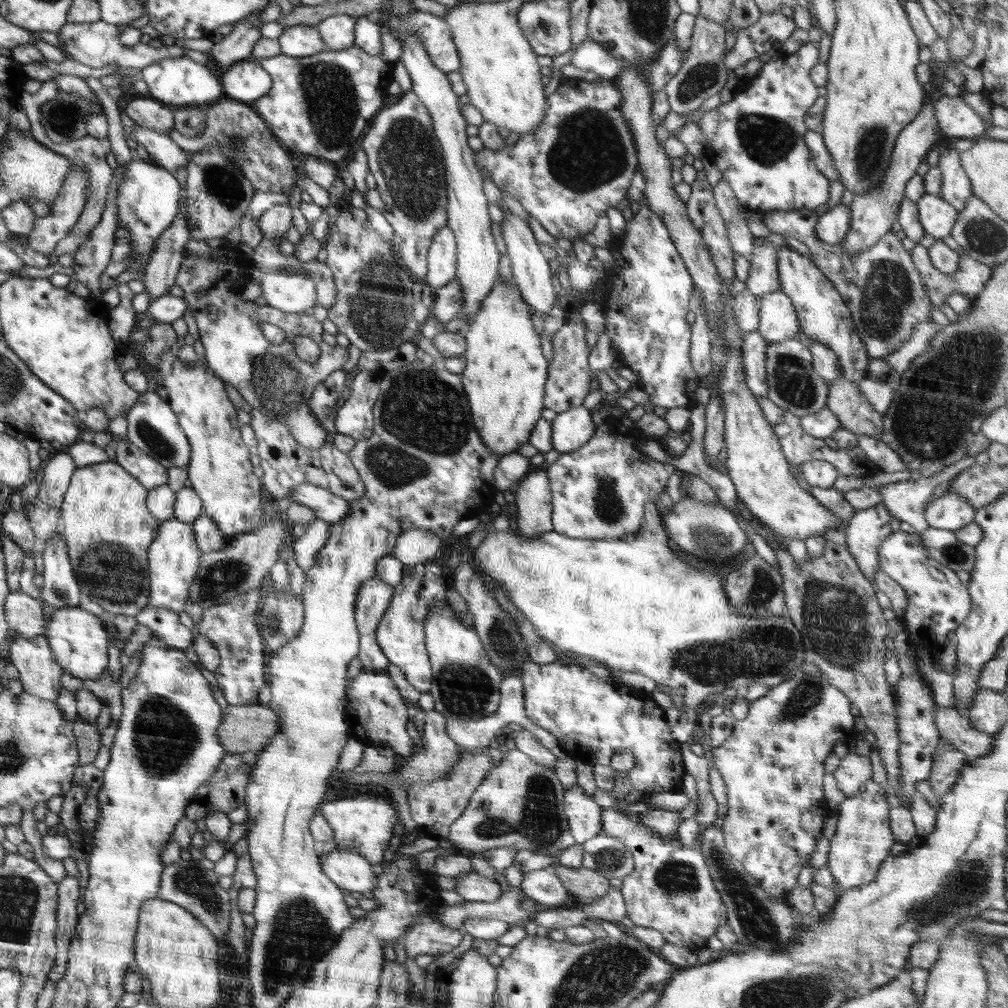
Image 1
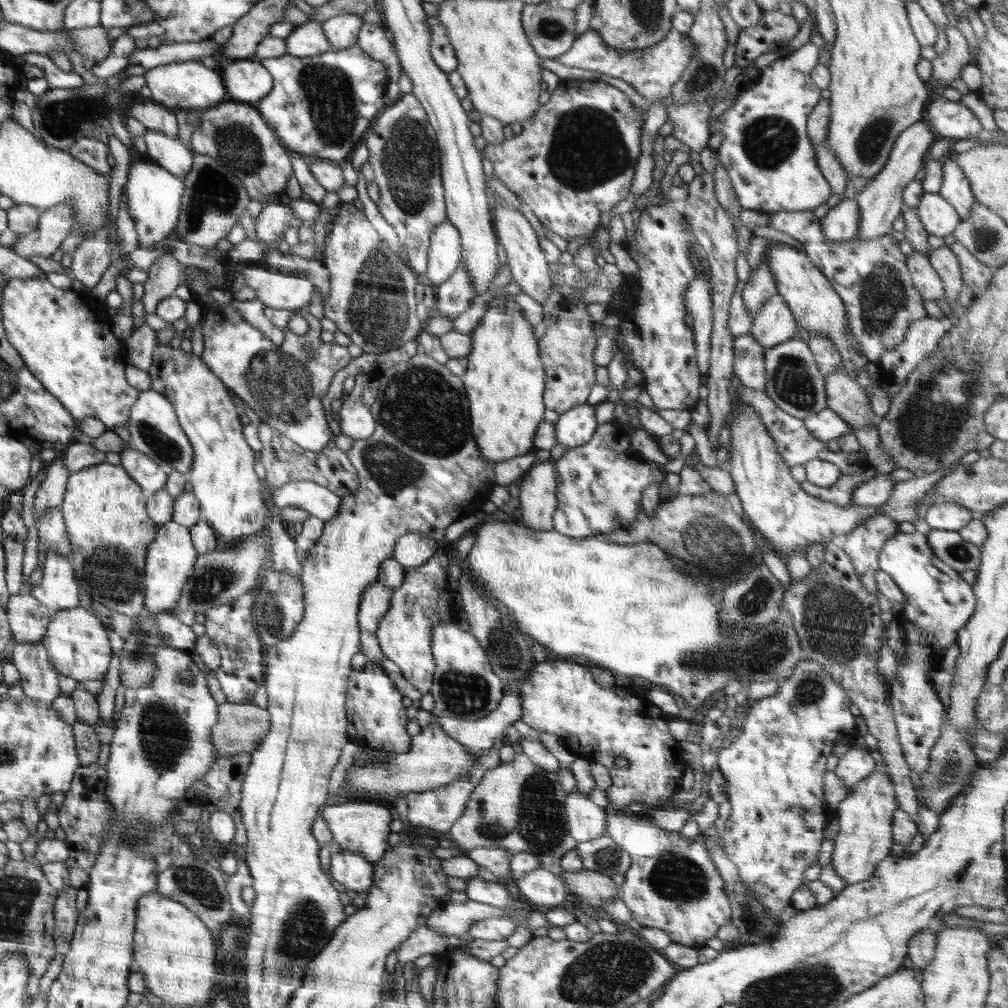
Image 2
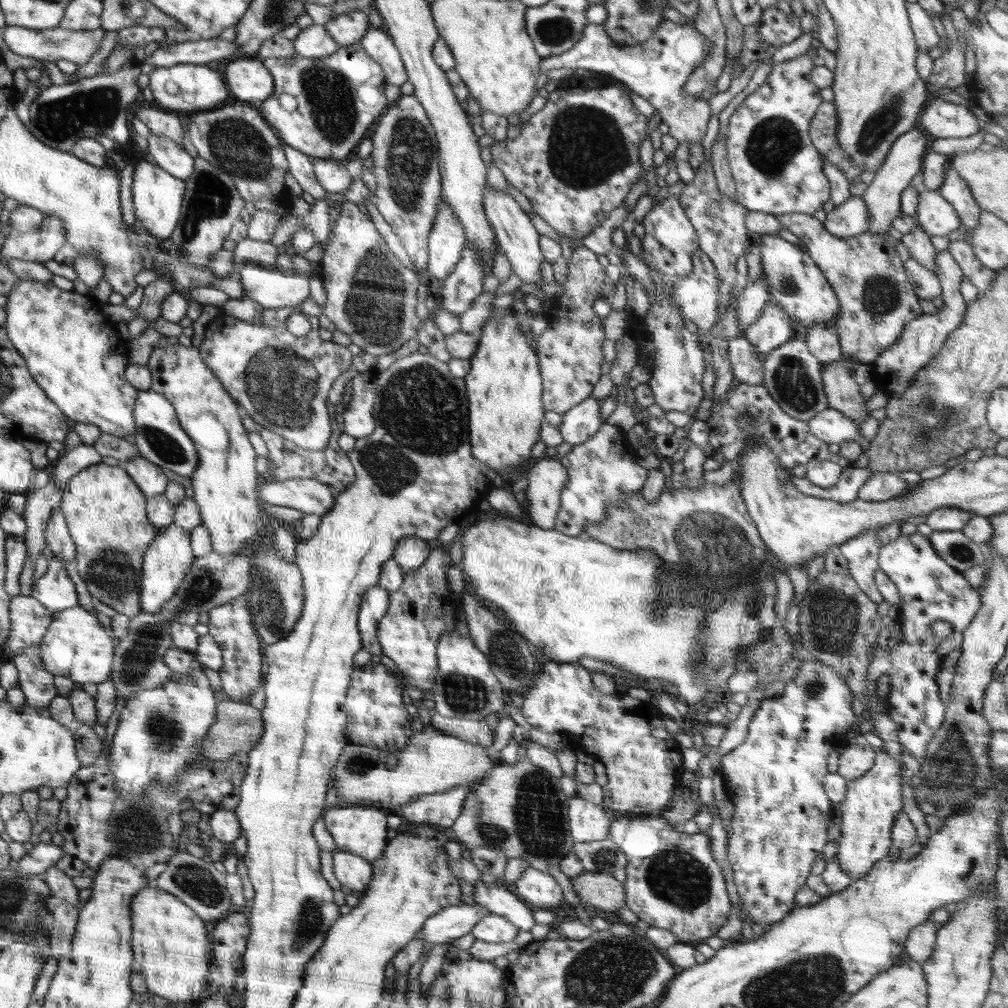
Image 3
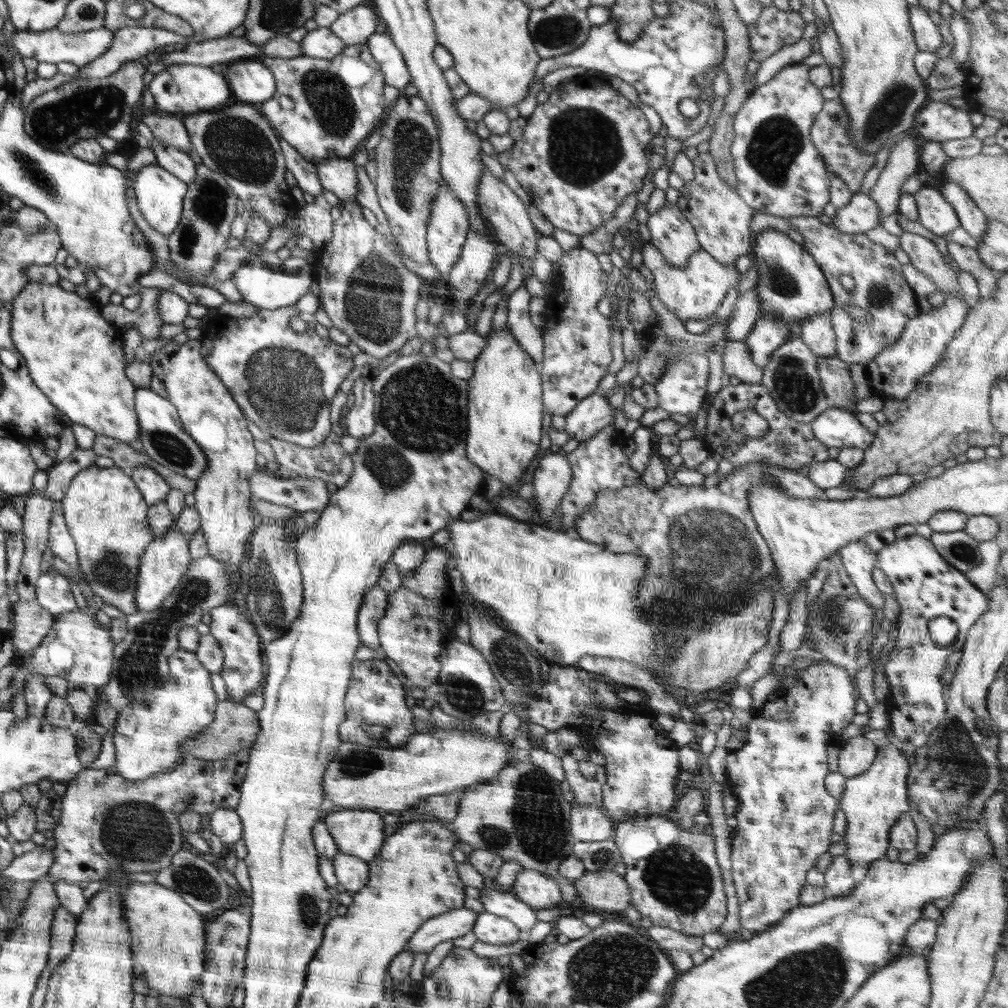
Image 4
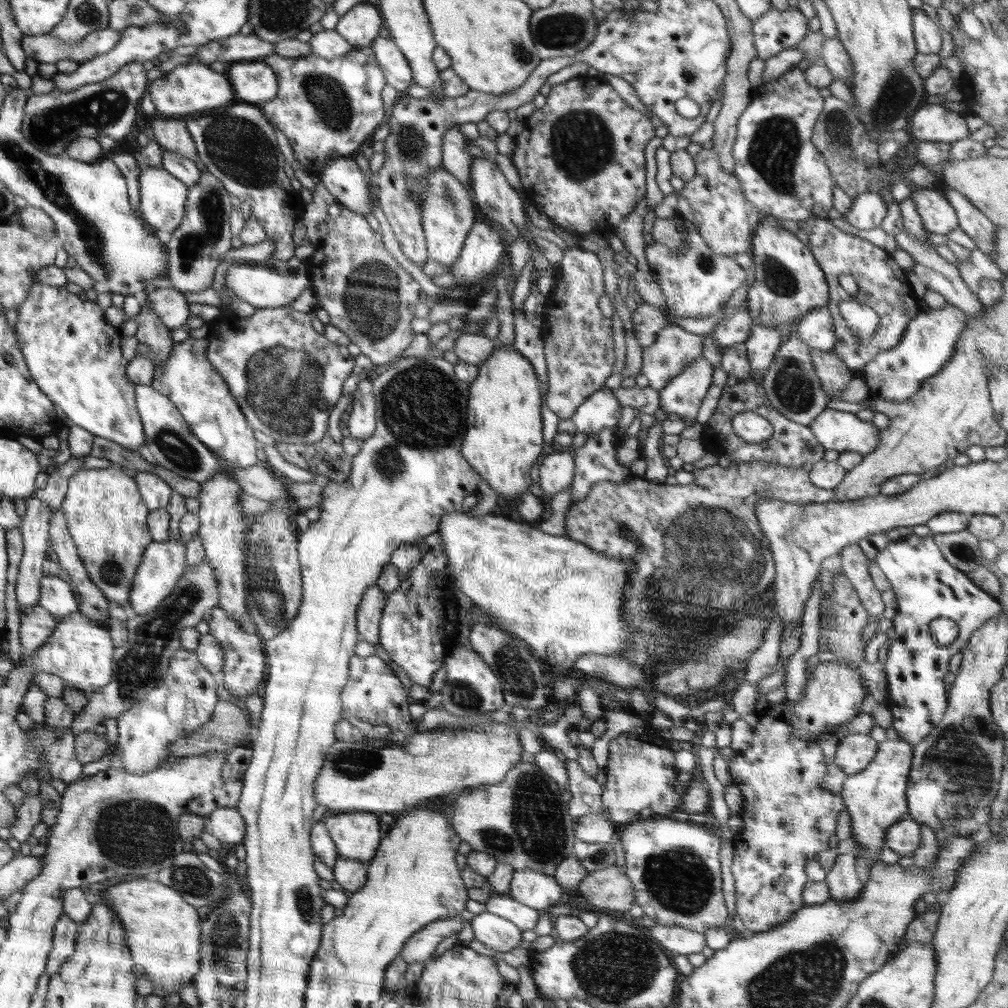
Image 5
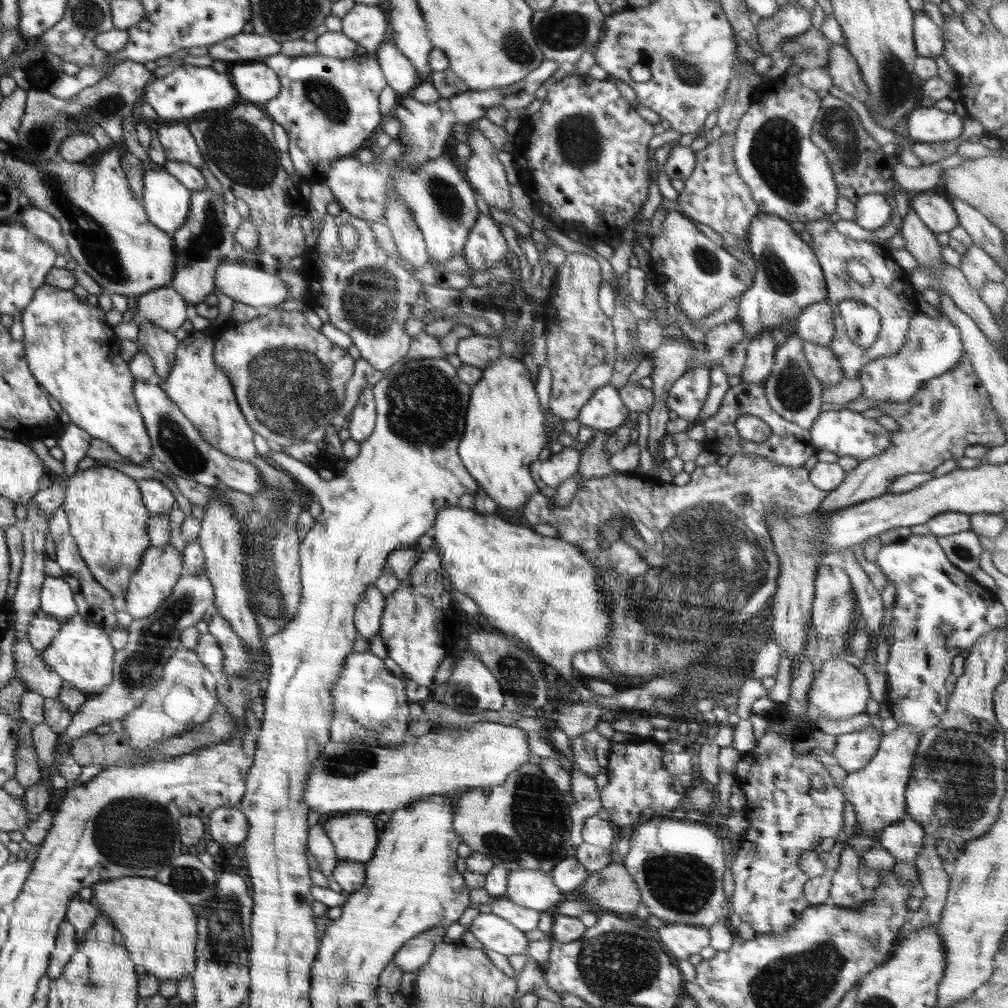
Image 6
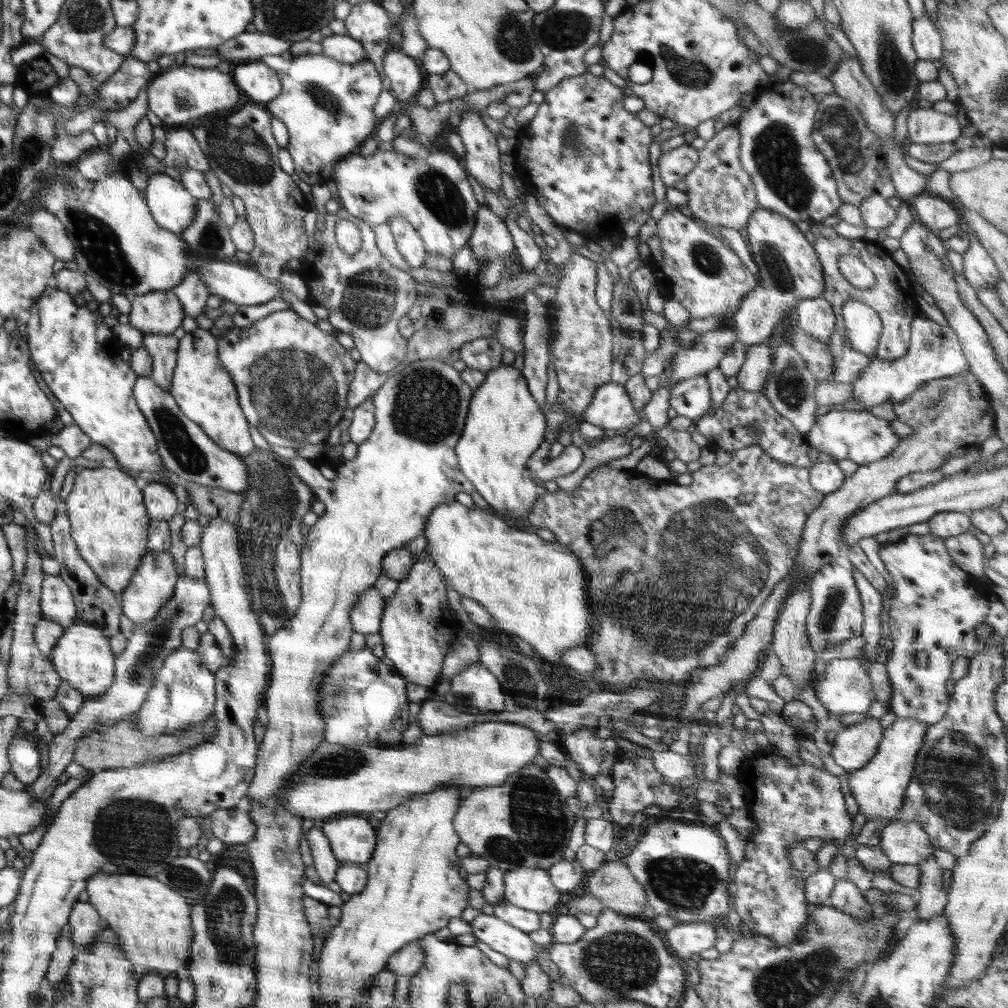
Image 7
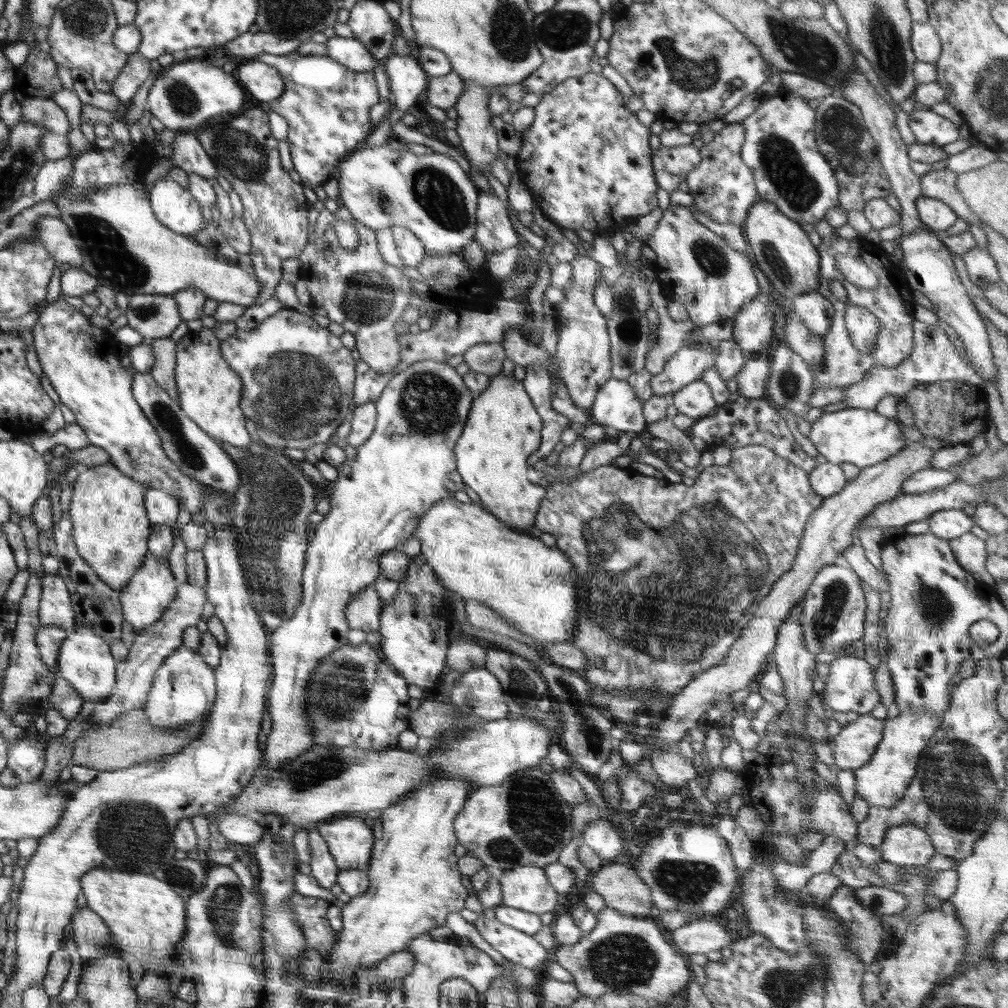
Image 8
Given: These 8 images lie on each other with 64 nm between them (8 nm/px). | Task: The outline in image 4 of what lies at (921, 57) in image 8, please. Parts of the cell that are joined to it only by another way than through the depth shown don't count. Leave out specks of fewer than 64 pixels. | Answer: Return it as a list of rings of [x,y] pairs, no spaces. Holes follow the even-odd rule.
[[[909,5],[909,17],[917,49],[934,53],[942,46],[942,35],[920,5]]]

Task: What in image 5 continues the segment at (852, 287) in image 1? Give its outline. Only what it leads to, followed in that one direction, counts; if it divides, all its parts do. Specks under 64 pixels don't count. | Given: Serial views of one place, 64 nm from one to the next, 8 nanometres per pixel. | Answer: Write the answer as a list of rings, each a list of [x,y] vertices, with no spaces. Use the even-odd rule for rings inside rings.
[[[808,218],[806,221],[798,221],[798,227],[808,234],[808,245],[811,253],[818,261],[829,284],[827,307],[833,318],[832,322],[836,335],[832,352],[844,362],[844,366],[851,370],[853,376],[856,376],[856,371],[867,366],[868,362],[876,358],[880,351],[890,350],[900,342],[908,323],[912,318],[922,314],[919,299],[913,292],[906,271],[894,261],[888,251],[866,239],[839,230],[829,219]],[[840,274],[850,274],[855,278],[858,285],[856,295],[850,295],[842,289],[840,283],[838,283]],[[847,299],[861,300],[864,304],[878,311],[878,329],[867,341],[859,339],[850,330],[839,311],[839,304]]]

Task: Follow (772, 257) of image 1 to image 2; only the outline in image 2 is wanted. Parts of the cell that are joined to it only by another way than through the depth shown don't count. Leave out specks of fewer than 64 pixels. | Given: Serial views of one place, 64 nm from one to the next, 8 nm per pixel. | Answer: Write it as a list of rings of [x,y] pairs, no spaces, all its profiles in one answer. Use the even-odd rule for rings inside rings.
[[[766,250],[759,255],[759,262],[758,268],[751,270],[750,278],[745,281],[745,287],[740,292],[744,304],[753,318],[758,316],[766,299],[777,294],[776,283],[767,261]]]

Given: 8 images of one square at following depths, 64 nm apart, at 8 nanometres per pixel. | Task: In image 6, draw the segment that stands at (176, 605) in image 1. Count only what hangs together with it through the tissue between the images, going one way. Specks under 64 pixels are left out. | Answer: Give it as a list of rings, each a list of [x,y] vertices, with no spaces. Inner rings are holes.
[[[151,546],[143,558],[142,565],[138,572],[131,578],[131,585],[126,590],[126,609],[125,611],[134,620],[151,617],[164,600],[172,594],[176,582],[181,578],[183,572],[182,556],[180,551],[168,546]]]

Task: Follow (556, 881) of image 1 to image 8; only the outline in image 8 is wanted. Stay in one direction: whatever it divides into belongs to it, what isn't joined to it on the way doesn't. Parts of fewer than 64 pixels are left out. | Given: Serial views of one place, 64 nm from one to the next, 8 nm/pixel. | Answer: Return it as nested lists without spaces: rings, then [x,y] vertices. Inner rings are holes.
[[[534,865],[520,866],[500,874],[499,883],[502,891],[502,904],[534,914],[553,912],[559,894],[550,884],[543,868]]]

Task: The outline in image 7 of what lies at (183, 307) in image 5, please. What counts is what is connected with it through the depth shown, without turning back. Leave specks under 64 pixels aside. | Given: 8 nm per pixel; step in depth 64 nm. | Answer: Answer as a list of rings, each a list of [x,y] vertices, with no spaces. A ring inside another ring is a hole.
[[[172,289],[141,294],[131,302],[131,306],[127,314],[129,323],[142,334],[173,333],[182,326],[185,318],[182,305]]]

